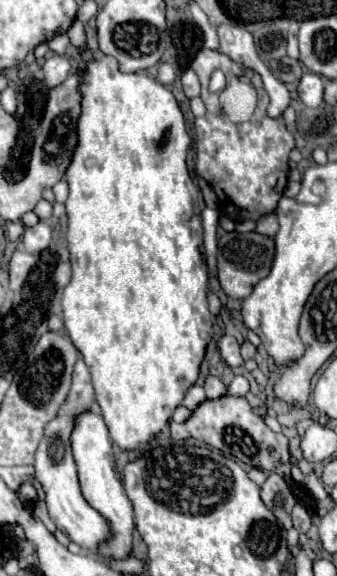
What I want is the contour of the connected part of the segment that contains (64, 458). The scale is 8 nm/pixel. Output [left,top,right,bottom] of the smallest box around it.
[34,359,110,551]

